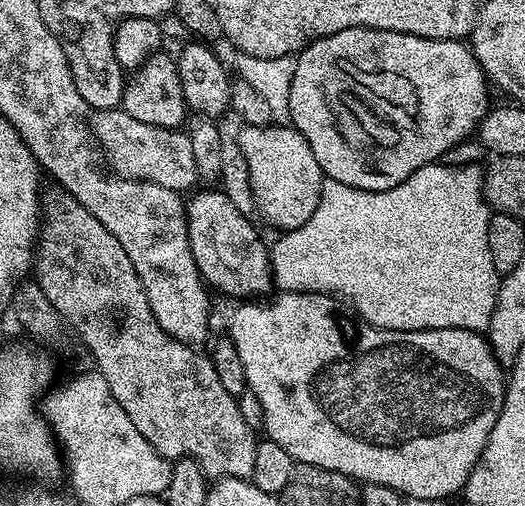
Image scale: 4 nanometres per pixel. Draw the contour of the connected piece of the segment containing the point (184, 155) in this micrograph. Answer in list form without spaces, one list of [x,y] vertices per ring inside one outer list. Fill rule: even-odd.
[[[120,108],[116,110],[98,110],[91,118],[91,133],[104,157],[113,161],[112,173],[119,178],[138,178],[140,182],[159,184],[163,188],[171,188],[178,192],[192,191],[193,185],[198,185],[197,169],[195,168],[195,155],[191,153],[191,140],[188,133],[180,129],[168,130],[159,128],[155,124],[142,124],[127,116],[127,112]]]

